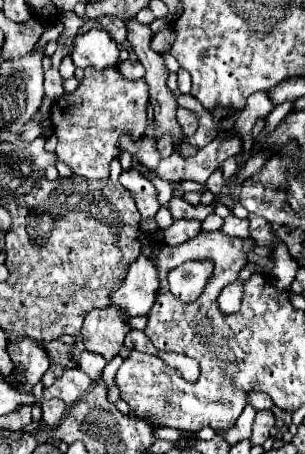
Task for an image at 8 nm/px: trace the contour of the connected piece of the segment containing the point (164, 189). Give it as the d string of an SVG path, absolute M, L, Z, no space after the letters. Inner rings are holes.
M146 172L146 176L152 180L152 184L156 186L158 190L158 202L164 206L164 208L170 208L170 200L174 196L174 186L170 182L164 182L160 178L154 176L154 172Z

